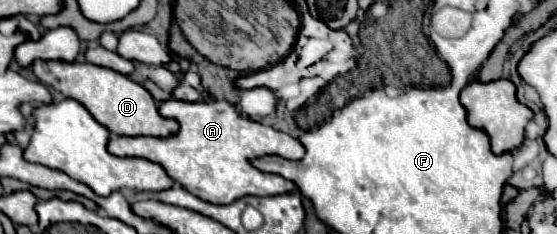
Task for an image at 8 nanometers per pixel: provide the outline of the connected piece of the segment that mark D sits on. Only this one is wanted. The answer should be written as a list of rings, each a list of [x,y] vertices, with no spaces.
[[[34,61],[34,75],[48,87],[54,87],[68,99],[82,103],[90,115],[104,125],[114,135],[144,135],[144,137],[170,137],[176,135],[180,125],[174,119],[166,119],[158,113],[158,103],[152,95],[126,75],[120,75],[106,67],[96,67],[92,63],[64,63],[64,61]]]

